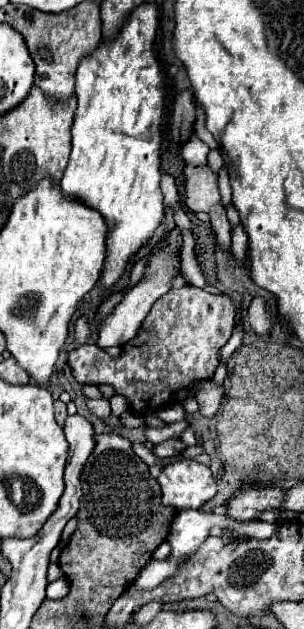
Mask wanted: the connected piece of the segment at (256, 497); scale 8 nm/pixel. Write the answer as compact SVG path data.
M244 488L240 494L236 494L230 500L228 516L236 518L236 520L256 520L260 510L280 508L282 496L284 496L284 490Z

